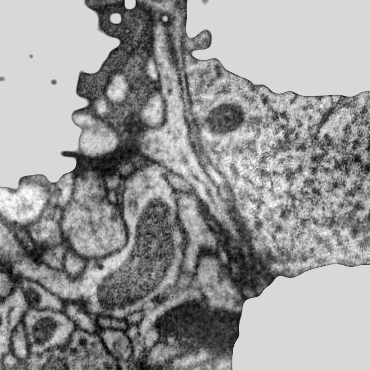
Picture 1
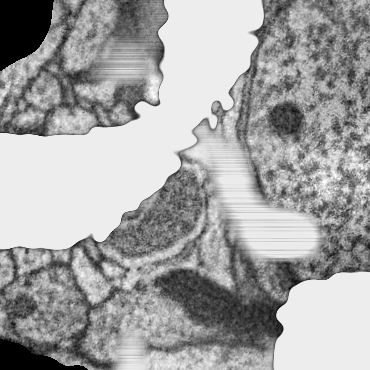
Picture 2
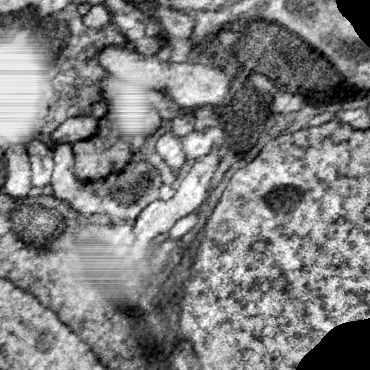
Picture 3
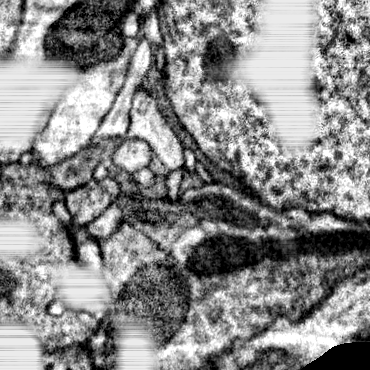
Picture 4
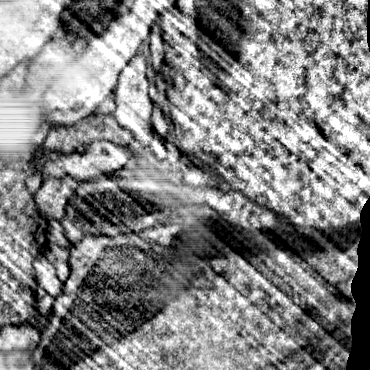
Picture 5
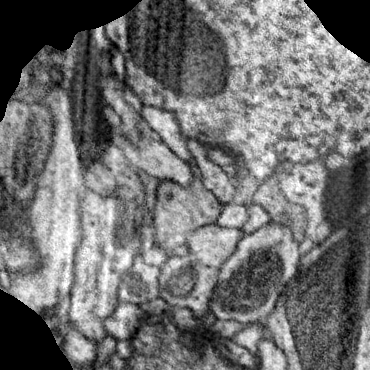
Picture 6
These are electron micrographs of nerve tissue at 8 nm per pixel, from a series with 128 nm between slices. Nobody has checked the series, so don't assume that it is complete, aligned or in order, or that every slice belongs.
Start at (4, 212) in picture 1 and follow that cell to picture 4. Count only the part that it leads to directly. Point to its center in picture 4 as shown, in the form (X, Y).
(74, 119)

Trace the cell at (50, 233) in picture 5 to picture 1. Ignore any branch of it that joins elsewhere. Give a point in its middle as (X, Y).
(125, 283)

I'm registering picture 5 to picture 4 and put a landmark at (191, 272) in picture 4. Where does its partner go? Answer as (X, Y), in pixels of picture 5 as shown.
(159, 267)

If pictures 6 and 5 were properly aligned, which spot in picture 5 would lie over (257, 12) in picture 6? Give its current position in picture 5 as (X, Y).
(307, 42)

